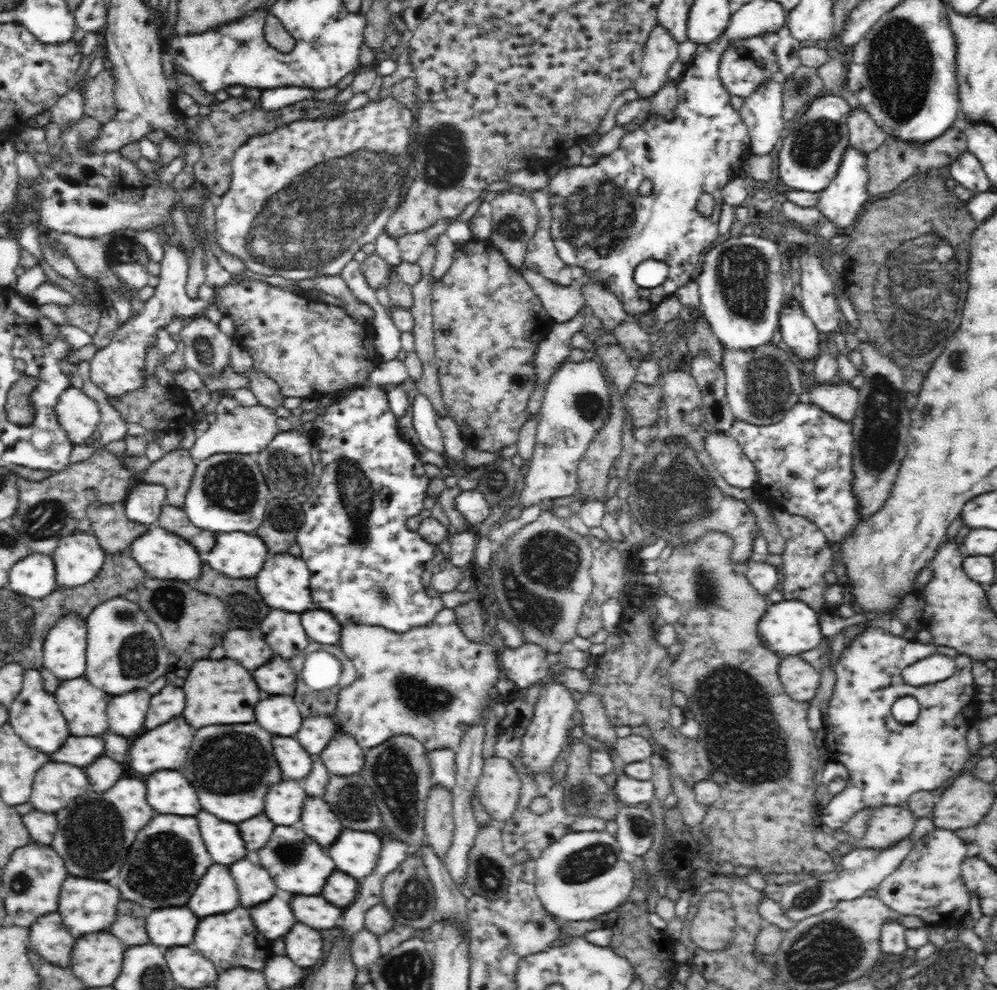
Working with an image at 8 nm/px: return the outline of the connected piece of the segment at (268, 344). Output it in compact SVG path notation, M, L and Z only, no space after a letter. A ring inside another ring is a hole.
M262 280L232 282L216 291L235 324L235 340L254 359L255 372L276 380L287 397L313 398L346 386L360 386L380 362L373 336L332 302L302 297Z

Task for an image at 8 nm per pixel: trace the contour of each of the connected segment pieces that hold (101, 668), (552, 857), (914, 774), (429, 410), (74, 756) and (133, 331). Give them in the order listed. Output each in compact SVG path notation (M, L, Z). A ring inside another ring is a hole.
M123 597L108 599L92 610L86 622L86 678L100 690L114 696L142 690L160 678L164 670L168 670L168 652L160 630L146 619L138 603L134 604Z
M579 830L563 834L548 848L541 850L535 858L533 866L533 889L536 898L545 910L558 918L568 920L590 920L600 914L609 913L622 906L634 888L634 873L622 854L619 842L615 836L604 830Z
M860 625L860 630L848 640L848 644L840 650L832 664L836 682L826 700L826 734L828 741L834 744L832 760L844 766L846 770L846 786L836 792L826 806L818 808L821 823L832 829L845 826L851 814L864 805L906 806L908 800L919 790L942 789L953 777L956 777L968 767L969 748L966 745L965 734L976 724L977 696L976 685L971 674L973 668L970 659L965 654L959 654L950 646L938 646L934 642L920 642L920 638L899 638L891 634L888 628L876 629L872 626ZM931 655L947 656L956 668L948 680L928 684L927 686L908 686L902 682L900 670ZM902 695L914 696L920 703L917 717L910 722L900 722L894 718L890 707Z
M420 392L416 394L412 400L412 425L419 434L422 444L444 455L442 433L438 427L438 420L438 415L430 399Z
M88 736L88 738L68 738L68 742L52 756L52 760L58 762L72 762L78 766L90 766L100 756L104 756L106 742L100 736Z
M166 245L160 263L158 284L154 286L151 295L142 301L136 312L121 316L123 321L119 321L112 340L106 346L99 348L89 360L90 382L109 399L120 400L132 392L146 388L149 376L146 360L148 360L148 354L158 346L158 332L166 330L168 324L172 324L174 320L188 321L195 316L201 316L206 308L204 302L190 298L186 292L188 260L179 250Z

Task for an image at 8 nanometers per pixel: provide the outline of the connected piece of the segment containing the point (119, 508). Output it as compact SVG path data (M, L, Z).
M124 502L92 504L87 517L100 539L100 545L110 555L129 553L136 538L148 532L148 526L129 519Z

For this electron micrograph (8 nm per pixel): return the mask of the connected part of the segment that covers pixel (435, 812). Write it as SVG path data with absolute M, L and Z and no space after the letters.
M434 786L426 802L424 820L426 846L433 855L444 860L454 844L455 822L451 793Z

